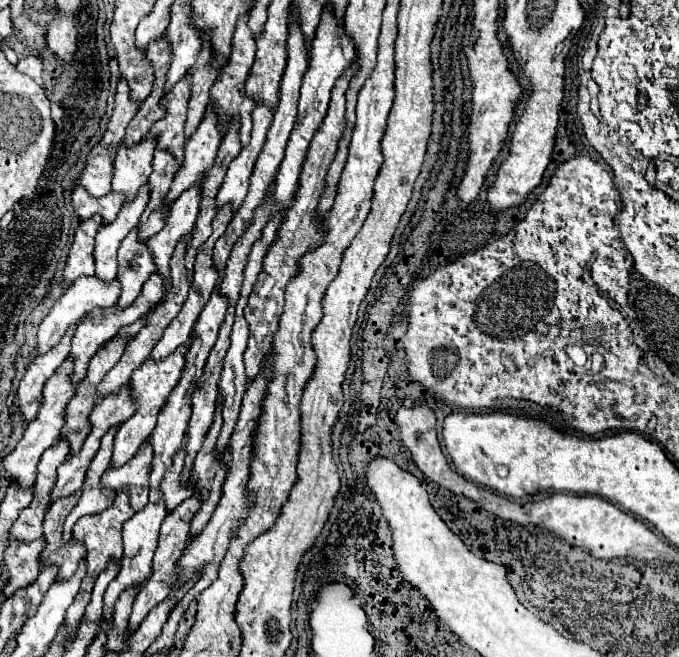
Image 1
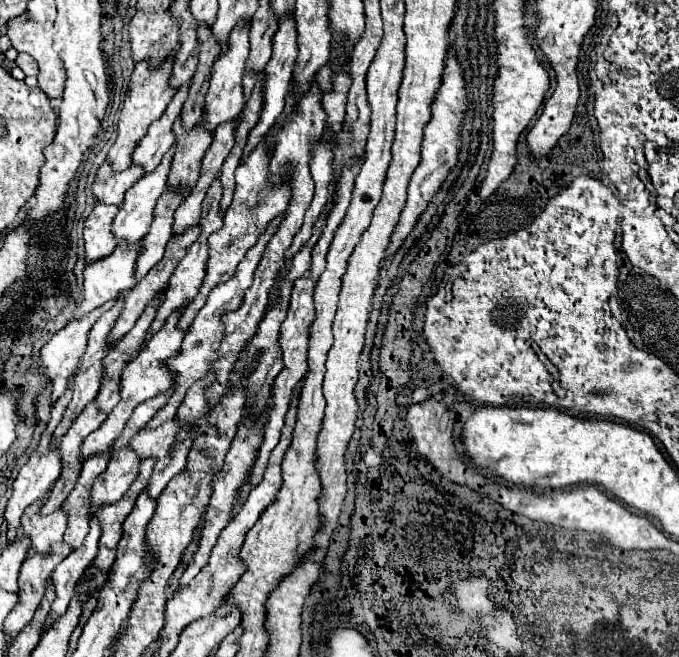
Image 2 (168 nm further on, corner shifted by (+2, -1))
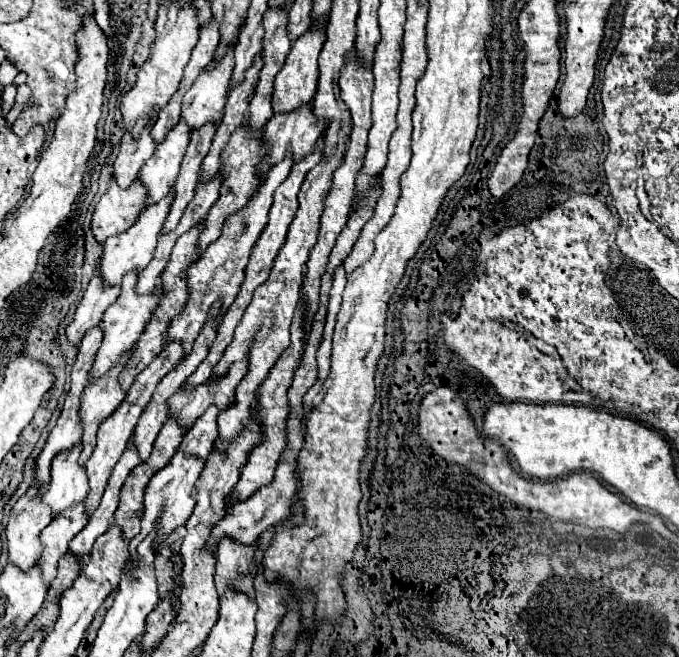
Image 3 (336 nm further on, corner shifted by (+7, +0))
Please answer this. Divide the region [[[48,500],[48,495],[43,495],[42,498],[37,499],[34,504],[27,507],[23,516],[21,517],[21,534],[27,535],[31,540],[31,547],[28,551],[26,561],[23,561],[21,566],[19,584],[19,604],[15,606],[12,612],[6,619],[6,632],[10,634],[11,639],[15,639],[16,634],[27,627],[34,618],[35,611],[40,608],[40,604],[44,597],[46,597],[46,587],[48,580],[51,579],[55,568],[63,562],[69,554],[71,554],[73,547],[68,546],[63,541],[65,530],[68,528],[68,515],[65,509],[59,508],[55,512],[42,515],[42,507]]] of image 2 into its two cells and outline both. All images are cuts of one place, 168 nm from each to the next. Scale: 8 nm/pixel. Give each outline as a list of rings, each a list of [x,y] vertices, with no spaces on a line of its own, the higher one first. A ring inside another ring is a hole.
[[[43,495],[26,508],[21,517],[21,534],[27,535],[31,540],[28,556],[50,551],[51,544],[63,541],[65,530],[68,528],[68,515],[65,509],[59,508],[55,512],[42,515],[42,507],[47,500],[48,495]]]
[[[55,542],[51,544],[50,551],[33,554],[23,561],[18,579],[19,604],[7,616],[5,623],[6,632],[10,634],[11,639],[15,639],[16,634],[31,623],[35,611],[40,608],[42,600],[46,597],[46,587],[53,571],[72,550],[73,547],[65,542]]]

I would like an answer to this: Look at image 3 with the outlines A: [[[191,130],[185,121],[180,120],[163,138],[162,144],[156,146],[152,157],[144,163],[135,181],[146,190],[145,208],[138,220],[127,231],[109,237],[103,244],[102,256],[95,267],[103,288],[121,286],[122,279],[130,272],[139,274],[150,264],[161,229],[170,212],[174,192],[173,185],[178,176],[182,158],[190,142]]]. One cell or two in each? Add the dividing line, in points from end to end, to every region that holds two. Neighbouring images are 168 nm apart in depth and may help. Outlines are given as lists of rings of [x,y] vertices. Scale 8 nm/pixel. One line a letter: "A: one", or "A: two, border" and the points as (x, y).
A: two, border (172, 191), (153, 204), (145, 206)

